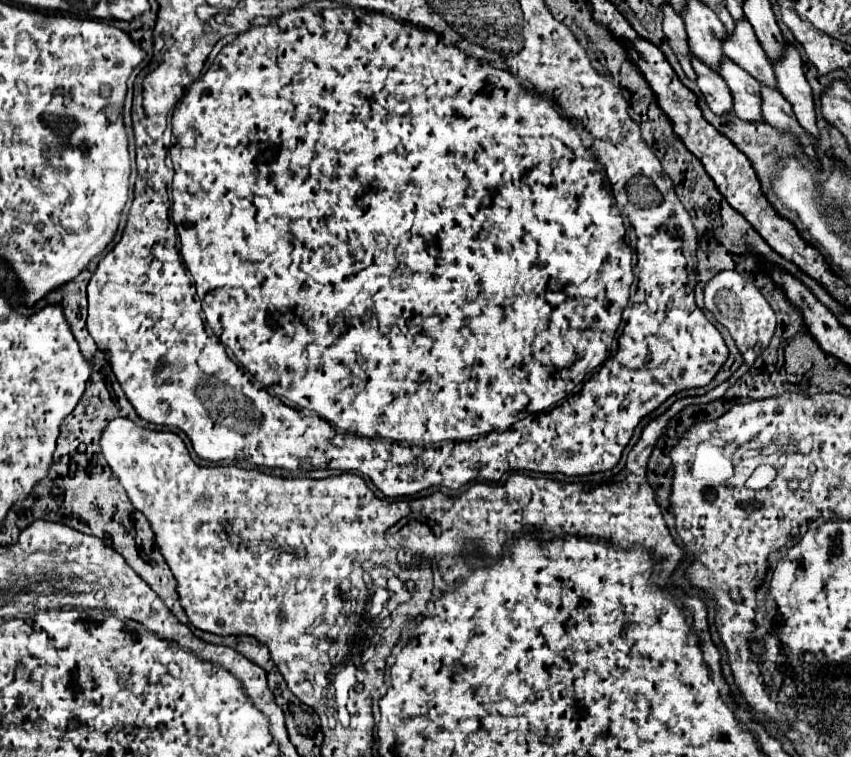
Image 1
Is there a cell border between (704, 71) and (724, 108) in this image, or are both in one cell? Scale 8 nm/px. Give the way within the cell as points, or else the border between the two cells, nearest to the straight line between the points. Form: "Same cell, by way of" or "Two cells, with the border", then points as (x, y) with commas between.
Same cell, by way of (719, 85)

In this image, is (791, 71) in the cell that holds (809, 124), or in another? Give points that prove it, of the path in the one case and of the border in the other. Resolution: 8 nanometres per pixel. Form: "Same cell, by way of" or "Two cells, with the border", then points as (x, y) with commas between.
Same cell, by way of (797, 95)

